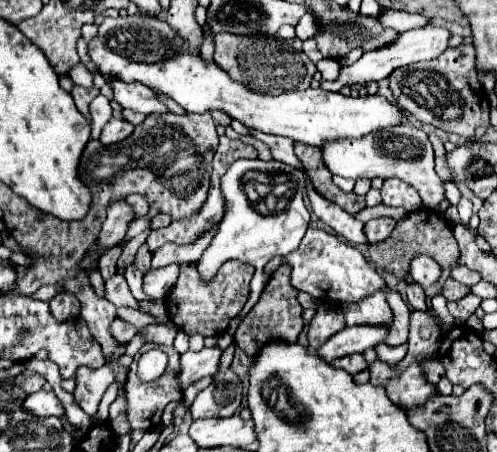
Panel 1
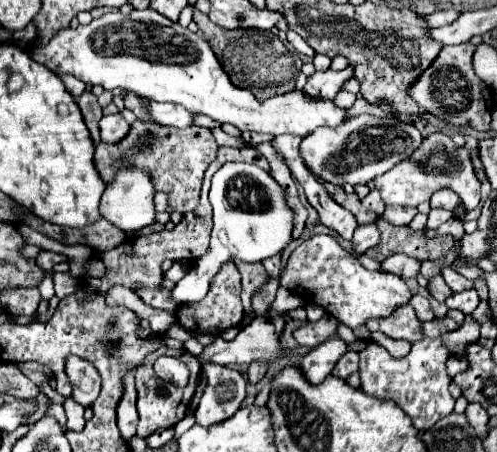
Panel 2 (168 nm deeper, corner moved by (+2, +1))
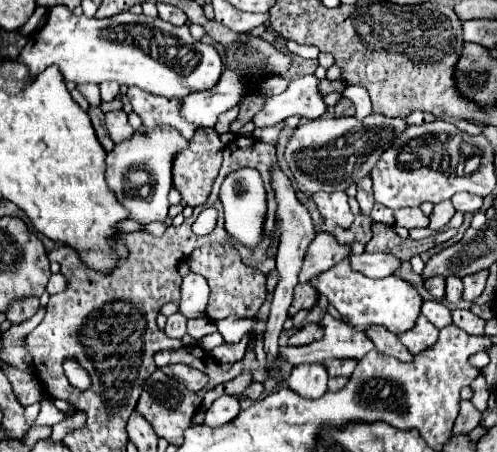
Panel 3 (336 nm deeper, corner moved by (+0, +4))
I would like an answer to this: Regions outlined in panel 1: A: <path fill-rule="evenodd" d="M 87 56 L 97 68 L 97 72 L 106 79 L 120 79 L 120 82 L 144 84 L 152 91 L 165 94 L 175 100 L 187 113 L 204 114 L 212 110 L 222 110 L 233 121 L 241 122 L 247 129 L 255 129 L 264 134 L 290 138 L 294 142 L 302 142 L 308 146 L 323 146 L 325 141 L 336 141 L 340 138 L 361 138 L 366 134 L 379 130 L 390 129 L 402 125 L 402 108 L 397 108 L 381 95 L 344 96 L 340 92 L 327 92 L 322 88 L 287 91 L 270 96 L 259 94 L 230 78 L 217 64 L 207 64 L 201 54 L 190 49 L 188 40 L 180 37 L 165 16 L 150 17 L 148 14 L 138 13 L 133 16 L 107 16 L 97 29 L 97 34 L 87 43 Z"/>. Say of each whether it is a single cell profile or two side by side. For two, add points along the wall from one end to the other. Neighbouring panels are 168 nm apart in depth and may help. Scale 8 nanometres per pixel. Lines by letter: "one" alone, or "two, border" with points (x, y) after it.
A: one

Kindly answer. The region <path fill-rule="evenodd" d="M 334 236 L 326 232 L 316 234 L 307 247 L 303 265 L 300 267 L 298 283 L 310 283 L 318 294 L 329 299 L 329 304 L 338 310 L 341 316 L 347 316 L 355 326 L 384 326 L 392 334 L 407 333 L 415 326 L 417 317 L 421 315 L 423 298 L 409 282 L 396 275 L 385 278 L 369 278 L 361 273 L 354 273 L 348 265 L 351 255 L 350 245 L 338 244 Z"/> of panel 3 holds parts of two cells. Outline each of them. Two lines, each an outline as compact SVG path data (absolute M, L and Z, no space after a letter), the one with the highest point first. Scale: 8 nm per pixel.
M326 232L318 233L312 238L299 270L299 284L310 283L310 280L315 279L318 274L330 270L351 255L350 245L337 242L334 236Z
M348 258L338 262L315 279L310 280L318 294L323 294L329 299L329 304L338 310L341 316L347 316L350 323L355 326L376 325L384 326L392 334L407 333L415 326L417 317L421 315L423 298L409 282L405 282L396 275L385 278L369 278L361 273L354 273Z

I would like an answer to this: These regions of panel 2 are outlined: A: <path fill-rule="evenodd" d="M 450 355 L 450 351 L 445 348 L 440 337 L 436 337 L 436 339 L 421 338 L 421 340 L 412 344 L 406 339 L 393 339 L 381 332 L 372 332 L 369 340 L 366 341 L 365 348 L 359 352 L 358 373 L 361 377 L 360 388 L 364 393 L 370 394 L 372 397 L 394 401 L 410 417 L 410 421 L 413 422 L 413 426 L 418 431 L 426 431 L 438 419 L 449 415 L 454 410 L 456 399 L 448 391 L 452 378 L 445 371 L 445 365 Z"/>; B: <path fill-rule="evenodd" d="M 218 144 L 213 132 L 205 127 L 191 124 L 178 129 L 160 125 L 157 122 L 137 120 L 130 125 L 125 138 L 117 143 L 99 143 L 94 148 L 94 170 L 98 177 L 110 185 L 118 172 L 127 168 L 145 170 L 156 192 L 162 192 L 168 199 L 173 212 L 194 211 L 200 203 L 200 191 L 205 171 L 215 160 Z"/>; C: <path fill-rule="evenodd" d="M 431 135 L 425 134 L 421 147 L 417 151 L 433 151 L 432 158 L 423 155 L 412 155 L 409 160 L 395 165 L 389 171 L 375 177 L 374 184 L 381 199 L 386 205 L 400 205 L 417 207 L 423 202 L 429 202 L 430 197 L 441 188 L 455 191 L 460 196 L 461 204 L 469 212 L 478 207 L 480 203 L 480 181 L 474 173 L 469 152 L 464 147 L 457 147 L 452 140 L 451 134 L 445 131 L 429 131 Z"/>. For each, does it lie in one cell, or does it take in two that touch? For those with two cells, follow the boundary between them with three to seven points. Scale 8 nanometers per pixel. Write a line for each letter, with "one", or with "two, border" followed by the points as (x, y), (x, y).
A: two, border (369, 339), (376, 341), (397, 358), (407, 354), (412, 344)
B: one
C: one

